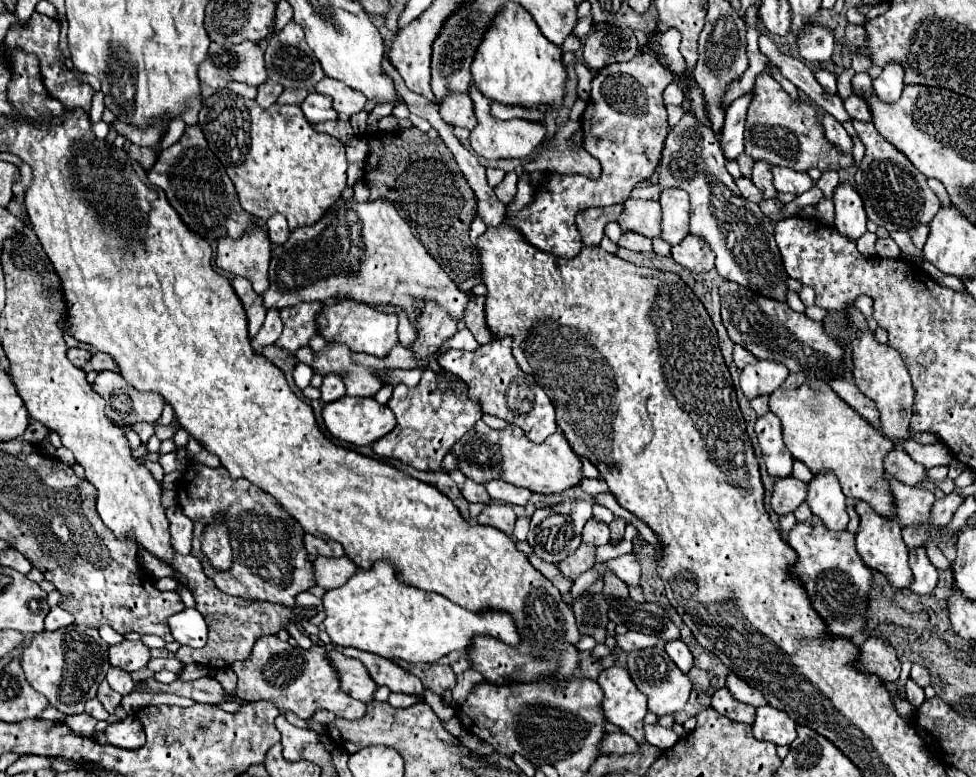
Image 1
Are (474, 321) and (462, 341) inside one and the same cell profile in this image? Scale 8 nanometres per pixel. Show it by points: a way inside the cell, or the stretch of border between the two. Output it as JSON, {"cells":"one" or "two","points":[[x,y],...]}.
{"cells":"two","points":[[461,325],[467,327],[467,329],[469,329],[469,331],[471,331],[471,333],[473,334],[473,337],[475,337],[475,339],[480,344]]}

